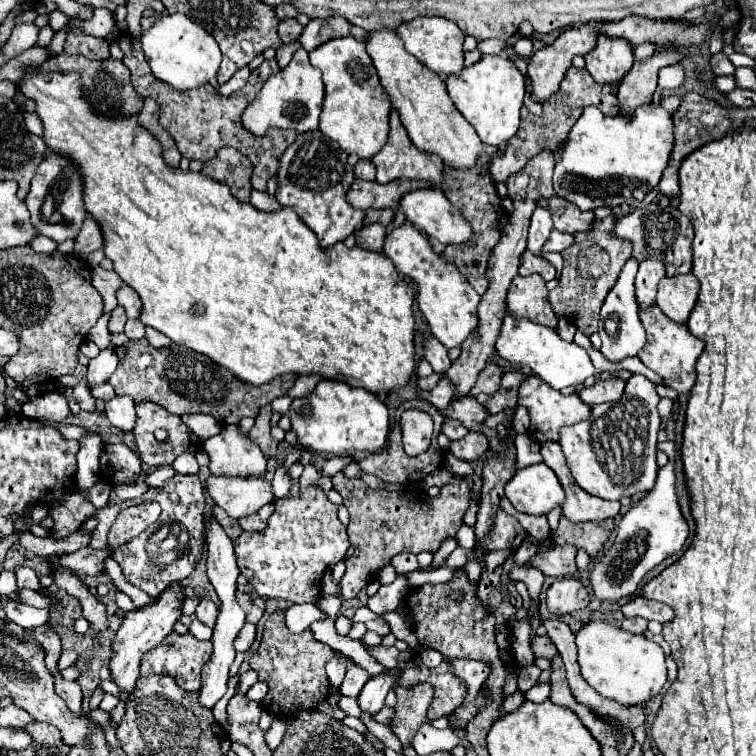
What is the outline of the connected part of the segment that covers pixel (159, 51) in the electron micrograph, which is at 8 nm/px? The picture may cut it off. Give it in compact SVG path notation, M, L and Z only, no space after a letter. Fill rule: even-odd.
M182 13L158 17L148 31L140 33L140 45L152 75L176 89L194 89L206 85L216 75L222 59L214 37L210 37L210 33Z

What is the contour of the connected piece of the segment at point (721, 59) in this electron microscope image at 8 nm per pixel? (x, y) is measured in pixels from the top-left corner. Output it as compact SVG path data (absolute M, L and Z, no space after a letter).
M716 53L710 57L710 69L716 75L734 75L736 67L730 63L730 59L724 53Z

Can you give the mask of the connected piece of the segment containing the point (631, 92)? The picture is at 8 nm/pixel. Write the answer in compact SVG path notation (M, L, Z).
M656 49L650 59L634 61L632 69L620 81L618 101L620 113L630 115L636 107L652 103L652 95L656 91L658 71L666 65L674 65L682 61L682 51L678 49Z

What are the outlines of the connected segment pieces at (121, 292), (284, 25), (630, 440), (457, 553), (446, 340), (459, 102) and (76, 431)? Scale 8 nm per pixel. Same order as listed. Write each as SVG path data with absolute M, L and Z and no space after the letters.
M122 285L116 291L116 299L118 299L118 305L122 305L126 309L128 319L138 319L142 303L138 301L138 293L134 293L134 289L130 289L128 285Z
M282 19L278 25L278 37L282 39L282 43L292 43L302 35L302 25L296 19Z
M632 375L626 381L624 395L614 403L592 407L588 421L580 421L560 429L558 443L570 467L574 481L590 495L618 501L624 495L636 495L654 487L656 465L656 435L660 429L658 393L644 375Z
M456 547L456 549L446 557L444 565L446 565L446 567L452 567L452 569L460 569L460 567L464 567L468 561L472 561L472 559L480 563L476 551L466 551L466 549L462 549L462 547Z
M404 223L386 235L384 255L392 259L398 273L404 273L414 283L420 283L420 293L416 301L418 301L418 309L422 311L422 315L430 325L432 335L448 349L460 347L462 341L478 325L476 309L478 309L480 295L474 293L466 277L462 277L460 271L450 261L446 261L440 253L436 253L432 249L432 243L410 223Z
M484 55L482 61L466 67L460 77L446 77L446 91L462 117L476 129L482 143L502 145L514 137L520 125L520 109L526 97L524 75L510 59Z
M54 423L56 431L64 437L64 439L80 439L82 437L82 427L78 425L64 425L64 423Z

